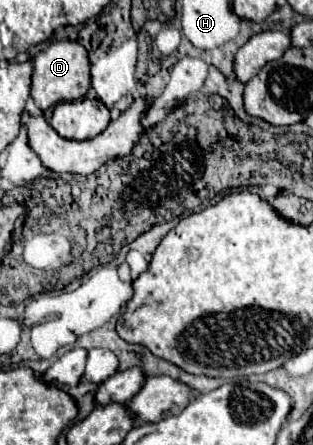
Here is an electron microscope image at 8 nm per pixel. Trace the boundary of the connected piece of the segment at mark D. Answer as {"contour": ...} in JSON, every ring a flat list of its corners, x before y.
{"contour":[[55,41,33,59,31,97,39,109,49,109,61,101,75,101,85,97,91,87,90,61,87,51,77,41]]}

